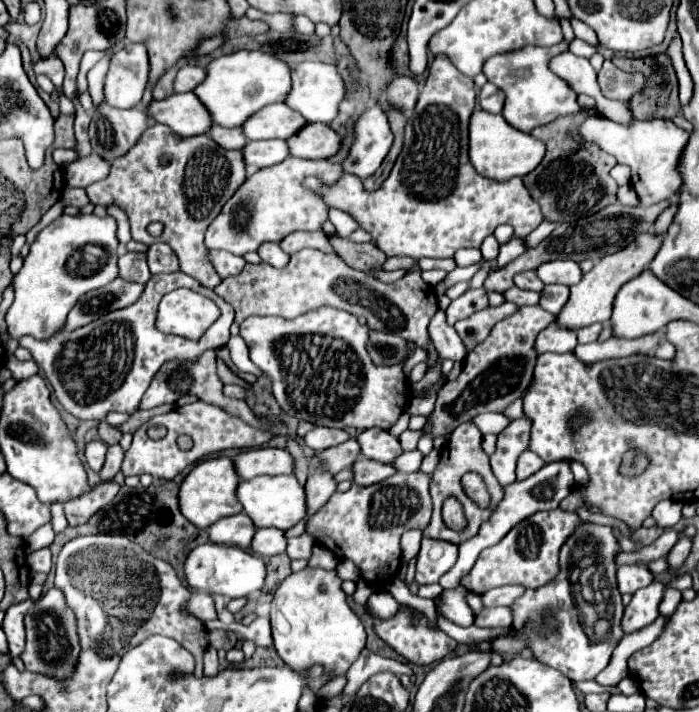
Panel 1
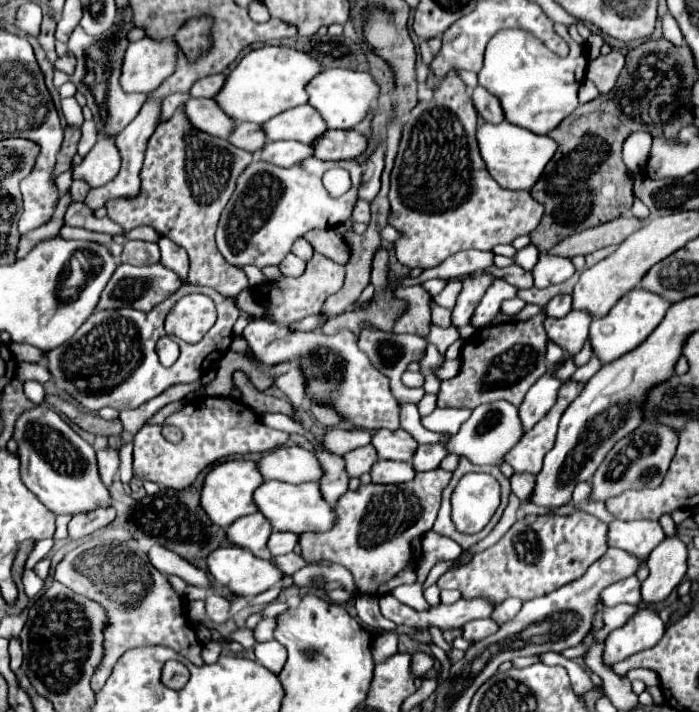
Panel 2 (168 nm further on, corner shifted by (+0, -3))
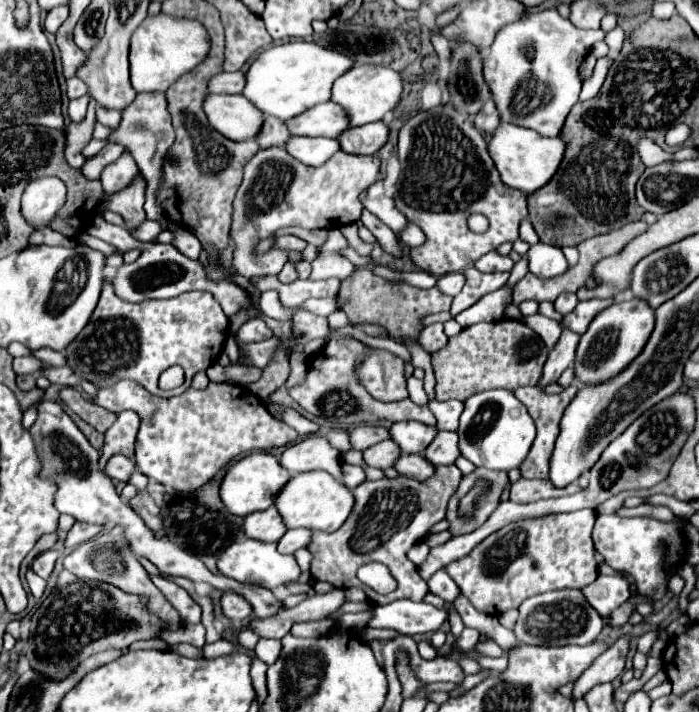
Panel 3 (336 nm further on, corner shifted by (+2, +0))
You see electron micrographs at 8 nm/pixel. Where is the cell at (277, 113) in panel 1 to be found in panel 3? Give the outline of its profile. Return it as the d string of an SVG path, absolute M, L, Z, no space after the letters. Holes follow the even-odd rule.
M335 102L313 106L311 110L287 122L287 126L295 136L325 136L325 138L337 138L341 132L351 128L347 112L343 112L343 108L339 108L339 104Z

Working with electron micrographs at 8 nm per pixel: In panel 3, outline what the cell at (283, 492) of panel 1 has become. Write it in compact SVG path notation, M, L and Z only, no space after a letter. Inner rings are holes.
M313 470L313 472L295 474L289 480L289 484L279 492L275 506L283 516L287 528L311 528L311 530L323 530L323 532L335 532L347 520L353 508L353 502L355 502L353 492L343 482L335 480L327 472Z

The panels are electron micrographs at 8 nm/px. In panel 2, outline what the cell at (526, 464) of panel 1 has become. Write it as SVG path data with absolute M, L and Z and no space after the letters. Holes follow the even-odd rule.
M515 473L511 477L511 489L513 493L521 499L521 501L527 501L531 491L535 487L535 475L529 475L529 473Z

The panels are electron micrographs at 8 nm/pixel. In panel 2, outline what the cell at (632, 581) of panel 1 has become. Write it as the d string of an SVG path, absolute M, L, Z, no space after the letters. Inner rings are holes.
M633 575L627 579L621 579L601 591L601 599L605 607L615 607L619 603L641 603L641 581Z

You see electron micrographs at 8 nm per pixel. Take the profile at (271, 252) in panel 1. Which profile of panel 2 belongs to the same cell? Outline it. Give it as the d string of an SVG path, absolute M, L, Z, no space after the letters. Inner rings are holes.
M289 253L281 263L279 263L279 269L283 275L287 277L299 277L303 271L305 271L305 261L299 259L297 255Z

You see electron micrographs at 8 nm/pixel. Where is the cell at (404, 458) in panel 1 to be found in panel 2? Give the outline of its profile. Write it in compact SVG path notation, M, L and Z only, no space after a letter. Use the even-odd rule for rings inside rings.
M419 445L413 459L411 459L411 465L415 471L429 471L429 469L437 469L441 459L447 455L445 451L445 445Z

